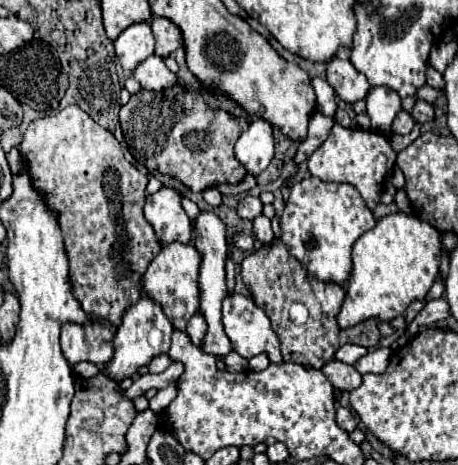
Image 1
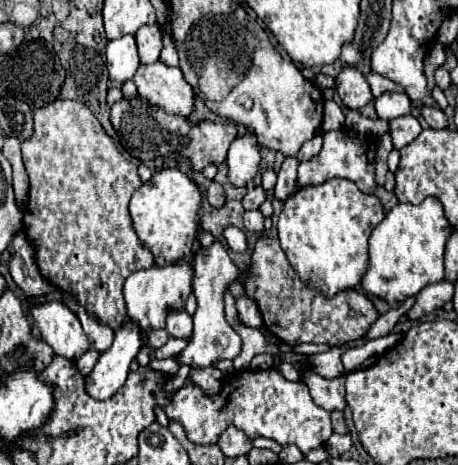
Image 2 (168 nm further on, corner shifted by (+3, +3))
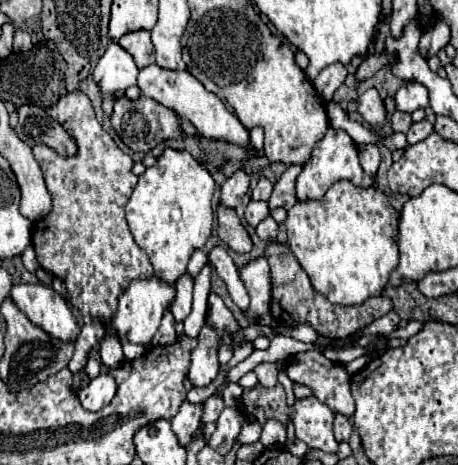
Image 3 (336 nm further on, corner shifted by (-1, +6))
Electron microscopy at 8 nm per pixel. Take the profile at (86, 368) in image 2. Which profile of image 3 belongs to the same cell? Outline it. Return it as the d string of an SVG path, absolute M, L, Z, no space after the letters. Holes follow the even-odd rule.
M93 350L89 360L87 360L87 366L85 366L85 372L89 374L89 378L97 378L99 372L101 372L101 360L99 360L99 354Z

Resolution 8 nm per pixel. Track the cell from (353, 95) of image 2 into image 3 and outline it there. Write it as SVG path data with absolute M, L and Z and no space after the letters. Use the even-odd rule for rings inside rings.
M367 88L357 100L357 112L369 122L373 128L381 128L387 120L387 112L377 88Z

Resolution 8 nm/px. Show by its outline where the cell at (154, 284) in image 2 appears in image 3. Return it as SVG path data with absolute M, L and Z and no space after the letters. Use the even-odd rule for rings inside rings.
M155 276L151 280L135 280L135 282L131 282L131 286L119 296L117 310L115 310L113 318L111 318L111 326L115 328L113 334L117 338L127 338L133 344L151 346L151 338L157 332L165 310L171 306L173 296L175 296L175 286L165 284Z

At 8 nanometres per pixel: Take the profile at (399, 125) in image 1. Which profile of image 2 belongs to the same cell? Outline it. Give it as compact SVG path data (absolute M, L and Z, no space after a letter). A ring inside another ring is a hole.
M401 115L397 119L391 119L389 127L391 127L391 139L395 149L409 145L421 133L421 125L413 115Z

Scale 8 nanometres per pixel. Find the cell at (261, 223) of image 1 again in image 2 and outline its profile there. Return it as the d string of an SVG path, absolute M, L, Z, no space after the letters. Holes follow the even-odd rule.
M255 209L255 211L245 211L243 221L245 221L245 229L247 229L247 231L263 233L263 221L265 221L265 217L263 217L263 213L261 213L259 209Z

